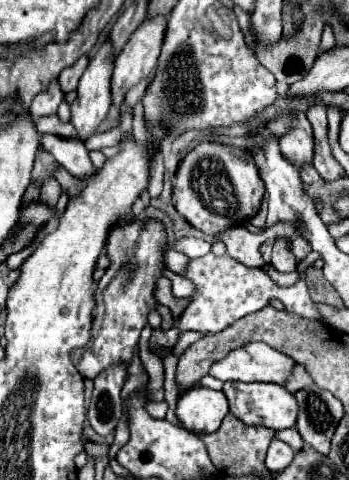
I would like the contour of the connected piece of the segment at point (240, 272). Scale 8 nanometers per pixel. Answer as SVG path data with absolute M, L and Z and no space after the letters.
M209 252L209 254L201 256L201 258L189 260L187 270L181 276L193 282L195 292L189 296L187 308L181 312L179 318L173 320L173 324L171 324L171 328L167 332L163 332L161 328L153 330L151 340L149 340L149 350L153 354L157 354L159 358L163 358L165 354L173 354L173 348L175 348L181 332L193 330L193 332L201 332L205 336L207 334L217 334L223 328L229 328L239 318L265 308L275 298L281 300L289 312L295 312L295 314L299 314L299 316L303 316L307 320L325 322L319 316L319 312L317 312L317 308L315 308L315 304L313 304L313 300L309 296L309 288L307 288L303 278L299 278L293 286L279 286L277 282L273 282L269 278L269 274L265 270L249 268L249 266L233 260L229 254L215 256L213 252Z

